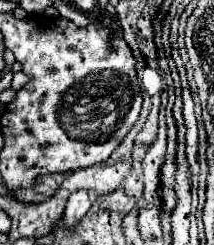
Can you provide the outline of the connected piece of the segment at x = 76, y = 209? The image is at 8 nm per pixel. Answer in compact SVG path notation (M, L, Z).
M86 189L74 191L68 197L68 203L66 203L66 209L64 209L64 221L70 223L70 225L76 225L86 215L86 211L90 207L92 207L92 201L90 201L88 191Z

